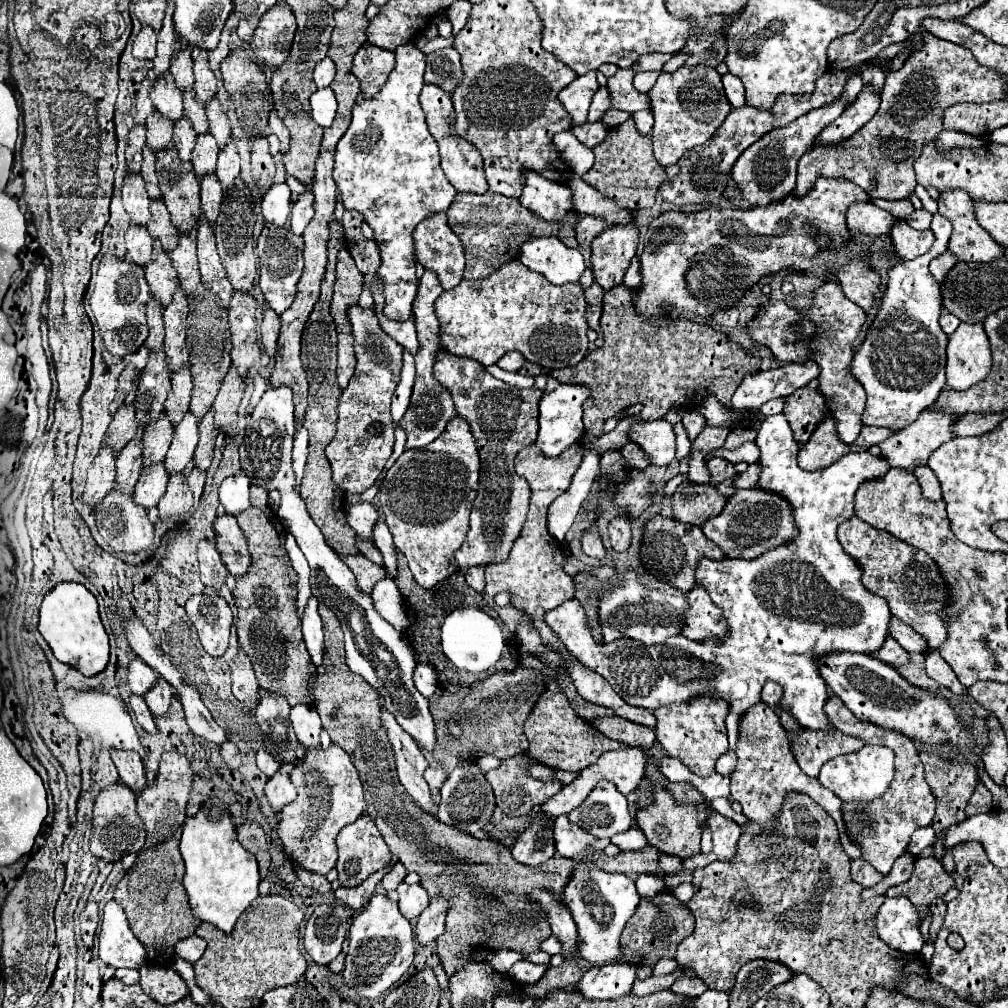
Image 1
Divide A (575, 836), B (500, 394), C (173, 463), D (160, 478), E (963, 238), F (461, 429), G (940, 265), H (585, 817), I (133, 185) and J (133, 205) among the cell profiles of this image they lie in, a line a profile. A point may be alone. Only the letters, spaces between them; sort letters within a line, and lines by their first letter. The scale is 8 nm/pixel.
A
B
C
D
E
F
G
H
I J

